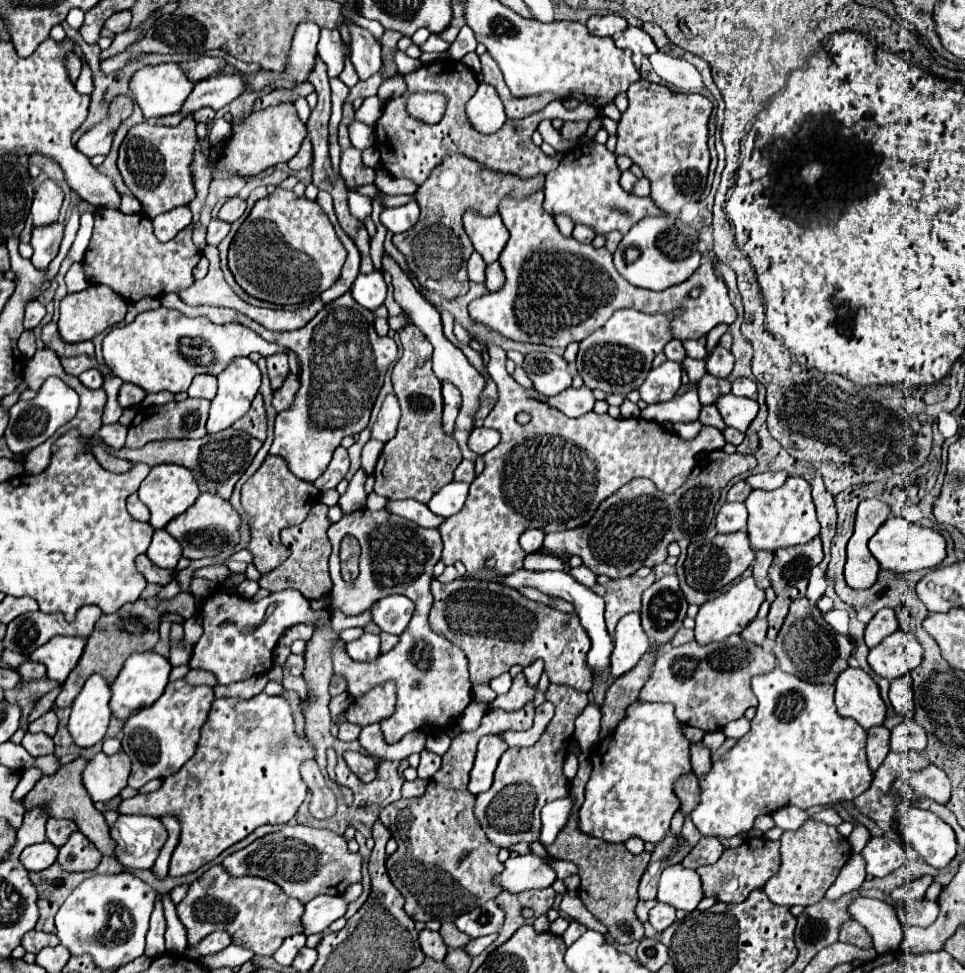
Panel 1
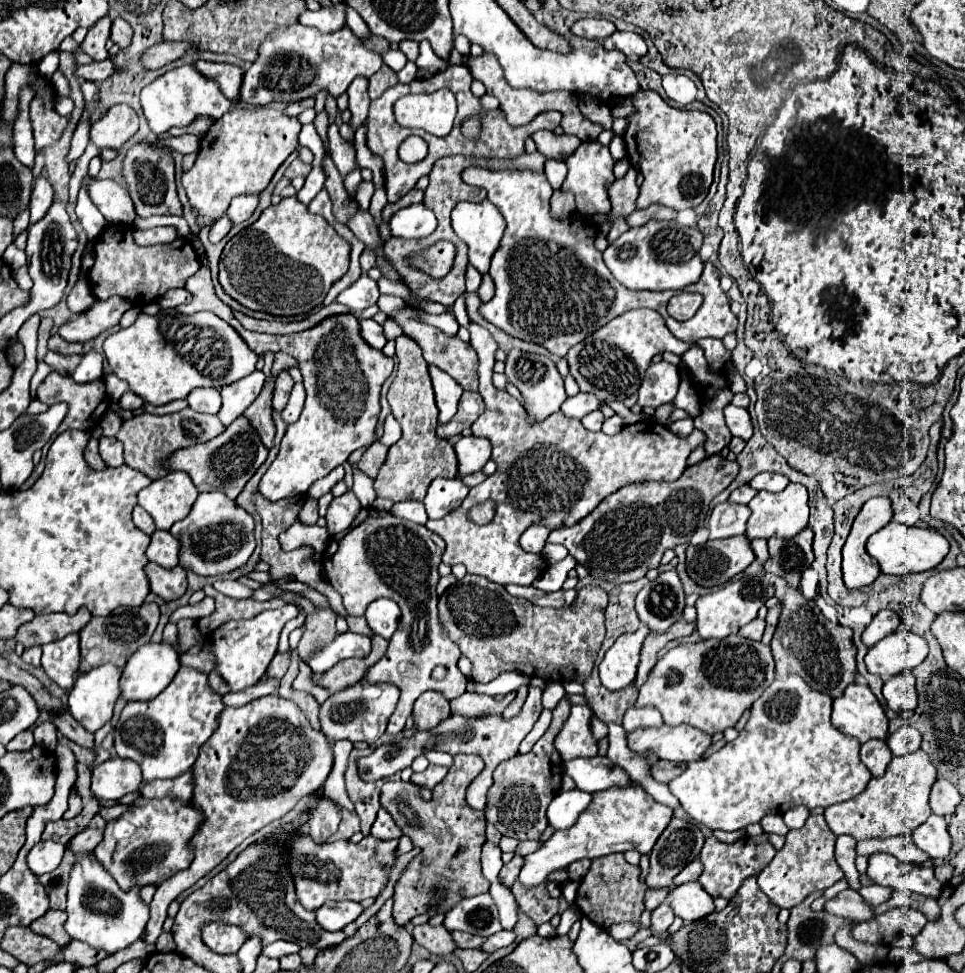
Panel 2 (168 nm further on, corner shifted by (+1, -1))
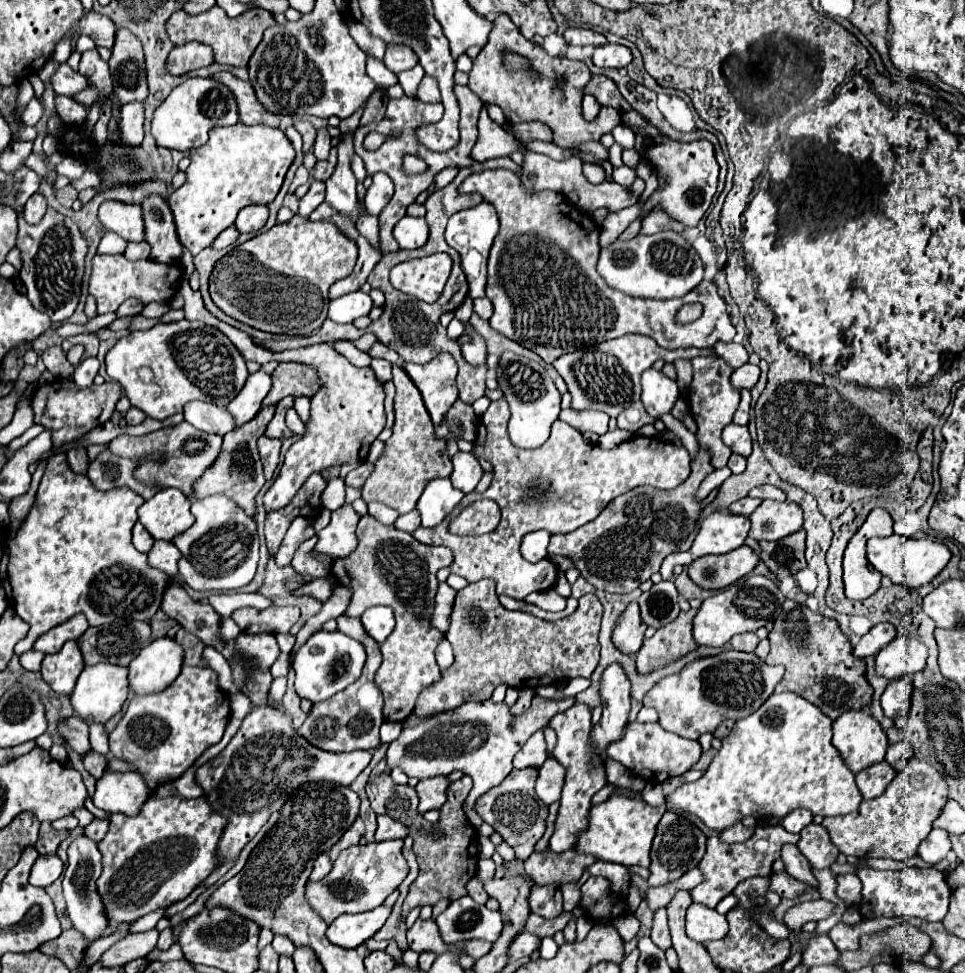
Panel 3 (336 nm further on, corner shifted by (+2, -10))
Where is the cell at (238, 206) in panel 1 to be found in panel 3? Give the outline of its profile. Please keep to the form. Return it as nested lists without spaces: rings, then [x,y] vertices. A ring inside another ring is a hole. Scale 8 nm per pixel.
[[[258,204],[258,206],[246,206],[240,210],[236,218],[236,228],[240,232],[258,232],[268,220],[268,206]]]

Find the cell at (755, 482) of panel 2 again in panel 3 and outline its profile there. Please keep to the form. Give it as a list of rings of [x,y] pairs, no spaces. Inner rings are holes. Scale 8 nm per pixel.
[[[768,484],[758,486],[758,488],[752,488],[750,490],[750,496],[752,498],[760,498],[760,500],[778,500],[778,502],[784,502],[786,500],[786,494],[780,488],[768,486]]]

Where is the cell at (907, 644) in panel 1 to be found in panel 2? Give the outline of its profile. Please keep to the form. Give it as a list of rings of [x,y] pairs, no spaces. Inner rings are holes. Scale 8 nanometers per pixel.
[[[903,625],[889,637],[881,639],[865,655],[869,673],[893,677],[903,671],[915,669],[927,657],[927,643],[923,637],[911,633]]]

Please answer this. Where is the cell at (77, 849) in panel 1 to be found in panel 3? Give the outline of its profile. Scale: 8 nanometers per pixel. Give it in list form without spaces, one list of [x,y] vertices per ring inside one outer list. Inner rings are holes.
[[[94,818],[94,820],[84,828],[84,832],[88,832],[88,838],[100,842],[100,840],[106,836],[106,832],[108,832],[108,818],[106,818],[106,820]]]

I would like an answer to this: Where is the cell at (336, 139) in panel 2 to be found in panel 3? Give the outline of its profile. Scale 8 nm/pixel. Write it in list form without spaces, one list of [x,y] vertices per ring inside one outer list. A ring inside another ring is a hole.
[[[322,128],[322,130],[318,130],[316,142],[314,142],[314,156],[316,156],[318,160],[324,160],[324,158],[328,158],[328,152],[330,152],[330,136],[328,136],[328,132]]]

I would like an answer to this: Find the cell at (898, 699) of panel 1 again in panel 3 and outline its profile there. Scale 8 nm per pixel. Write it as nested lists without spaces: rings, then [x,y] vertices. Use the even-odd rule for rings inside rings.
[[[912,674],[892,680],[882,694],[884,714],[892,720],[898,716],[908,716],[910,698],[912,698]]]

